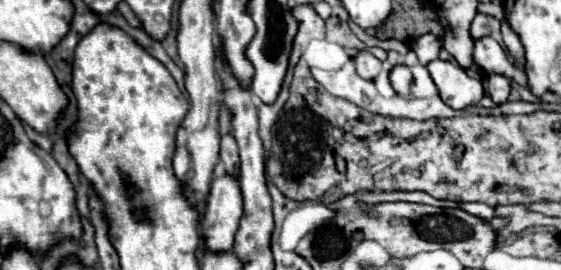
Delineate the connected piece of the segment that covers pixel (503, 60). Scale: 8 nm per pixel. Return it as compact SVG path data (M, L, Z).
M484 36L480 40L476 40L474 44L474 62L486 72L486 74L500 74L500 76L506 76L518 84L522 84L524 88L528 88L526 84L526 76L524 76L524 70L522 68L516 68L506 52L502 50L502 46L490 38L490 36Z

